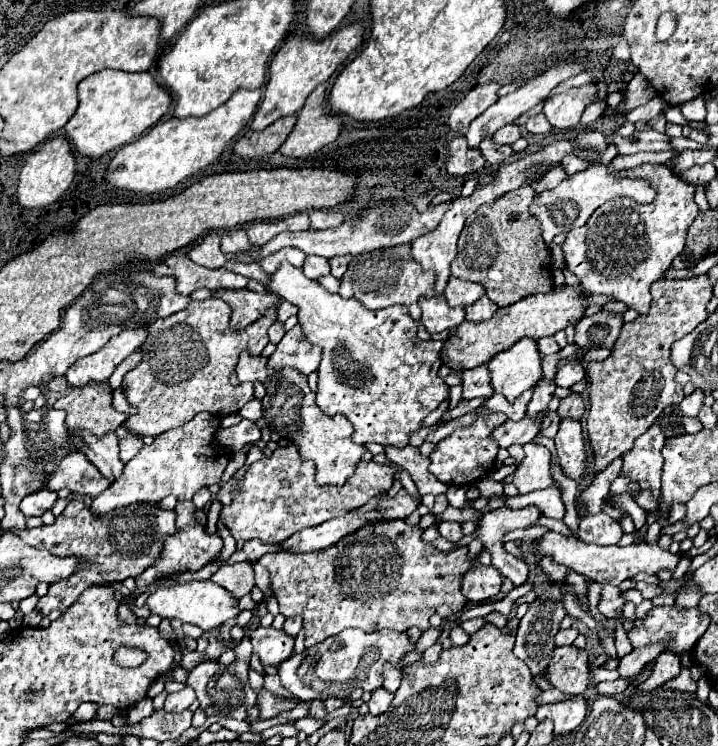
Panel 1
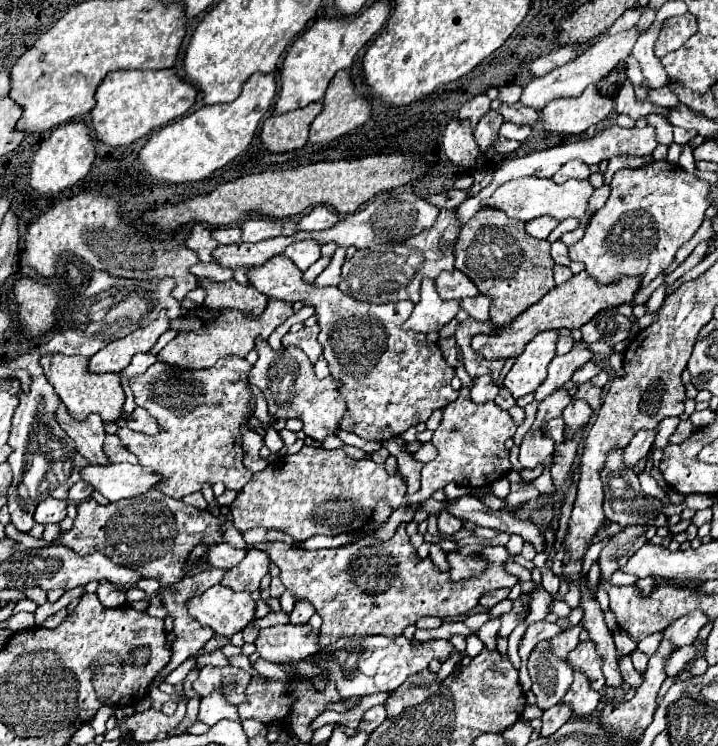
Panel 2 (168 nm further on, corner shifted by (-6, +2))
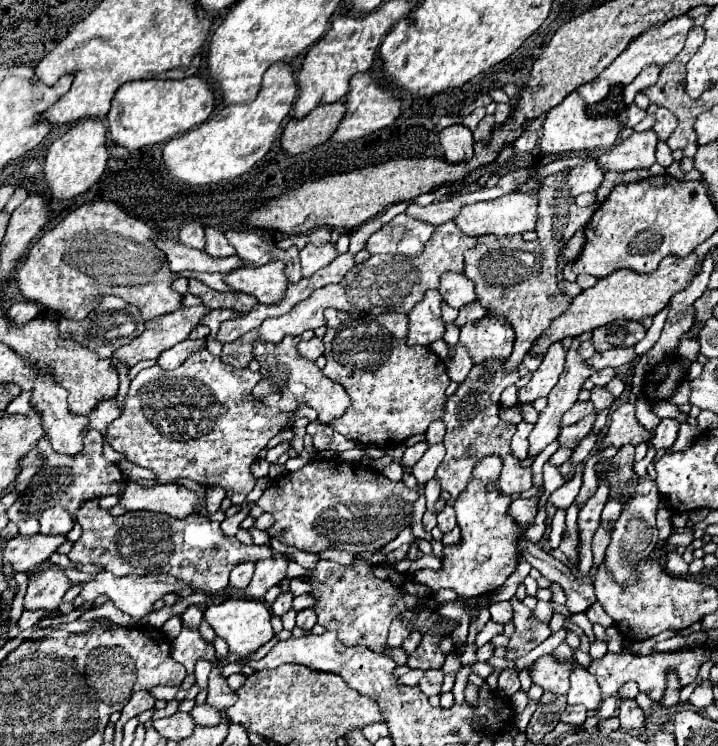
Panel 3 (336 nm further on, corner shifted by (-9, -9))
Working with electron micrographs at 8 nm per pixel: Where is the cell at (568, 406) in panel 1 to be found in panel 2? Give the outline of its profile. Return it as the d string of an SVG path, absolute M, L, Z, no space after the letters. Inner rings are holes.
M583 383L571 399L583 399L583 401L587 401L589 407L595 411L595 409L599 409L599 405L601 405L601 393L603 393L603 391L601 391L599 387L595 387L595 385L591 385L591 383Z

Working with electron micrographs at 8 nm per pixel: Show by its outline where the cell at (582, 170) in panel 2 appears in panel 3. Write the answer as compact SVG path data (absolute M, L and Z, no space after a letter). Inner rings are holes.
M588 158L582 166L576 166L570 170L568 184L572 190L572 196L578 196L582 192L596 192L602 184L604 170L598 166L596 158Z

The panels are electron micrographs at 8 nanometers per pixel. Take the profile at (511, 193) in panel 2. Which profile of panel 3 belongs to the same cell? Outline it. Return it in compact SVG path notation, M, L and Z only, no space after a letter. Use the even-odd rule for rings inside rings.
M510 192L510 194L500 196L496 200L462 206L462 210L454 218L454 222L468 236L484 236L484 234L514 236L514 234L522 234L526 230L534 230L534 226L536 226L536 208L538 208L536 196L530 196L528 192Z

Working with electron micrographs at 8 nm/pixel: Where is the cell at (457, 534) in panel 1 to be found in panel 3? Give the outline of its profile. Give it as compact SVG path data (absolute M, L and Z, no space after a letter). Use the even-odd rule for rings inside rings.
M446 504L446 508L438 514L438 528L440 528L442 532L450 532L454 526L456 526L456 512L454 512L454 506Z

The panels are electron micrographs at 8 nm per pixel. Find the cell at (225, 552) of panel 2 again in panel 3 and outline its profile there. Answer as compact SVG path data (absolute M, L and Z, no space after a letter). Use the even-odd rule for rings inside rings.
M244 562L244 564L238 564L232 572L230 572L230 586L238 588L238 590L244 590L250 580L252 580L252 574L254 574L254 566L252 562Z

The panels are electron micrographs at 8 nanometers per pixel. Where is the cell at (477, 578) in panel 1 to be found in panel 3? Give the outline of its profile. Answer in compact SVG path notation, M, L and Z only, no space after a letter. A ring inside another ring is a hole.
M494 602L490 606L490 614L492 614L492 620L498 622L498 624L506 624L512 620L514 612L512 612L512 604L510 602Z

